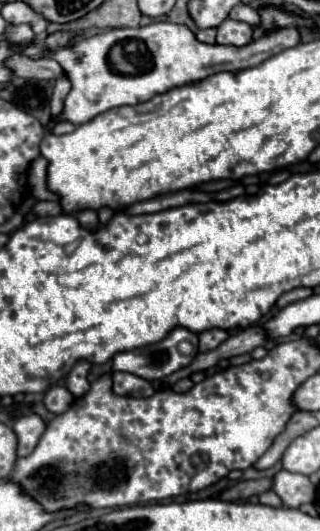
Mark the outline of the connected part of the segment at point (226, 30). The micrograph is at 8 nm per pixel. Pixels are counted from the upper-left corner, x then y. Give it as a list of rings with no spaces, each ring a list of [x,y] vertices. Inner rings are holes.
[[[226,19],[220,27],[218,27],[218,35],[216,35],[216,43],[218,45],[234,45],[234,47],[244,47],[252,41],[252,25],[242,23],[242,21],[234,21],[234,19]]]

